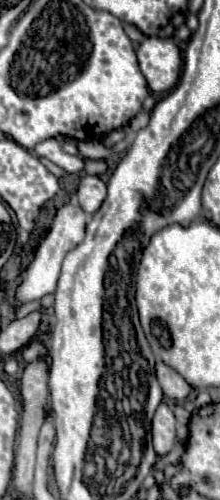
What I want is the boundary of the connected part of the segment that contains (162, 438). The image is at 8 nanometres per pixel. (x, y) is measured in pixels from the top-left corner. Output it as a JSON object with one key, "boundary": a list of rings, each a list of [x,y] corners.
{"boundary":[[[160,403],[160,407],[156,409],[156,415],[152,419],[152,437],[154,451],[160,457],[168,455],[176,443],[176,419],[166,403]]]}

